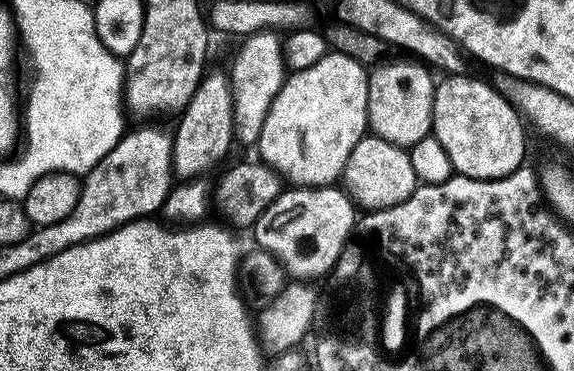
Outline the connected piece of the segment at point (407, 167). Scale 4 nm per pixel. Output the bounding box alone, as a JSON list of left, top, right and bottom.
[340,134,420,210]

